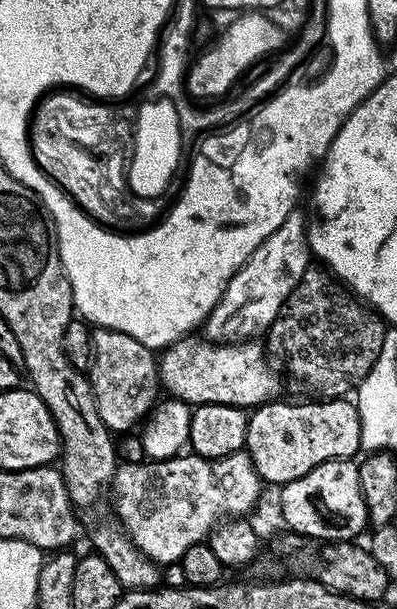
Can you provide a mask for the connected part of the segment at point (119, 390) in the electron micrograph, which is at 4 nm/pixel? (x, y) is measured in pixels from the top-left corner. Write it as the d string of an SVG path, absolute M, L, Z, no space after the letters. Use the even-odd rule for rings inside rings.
M97 327L93 332L94 360L88 371L90 386L93 388L93 394L96 396L97 412L104 421L111 433L120 434L134 427L139 420L143 421L157 403L158 390L160 391L160 379L158 377L157 355L146 345L140 344L127 333L116 332L115 330Z

